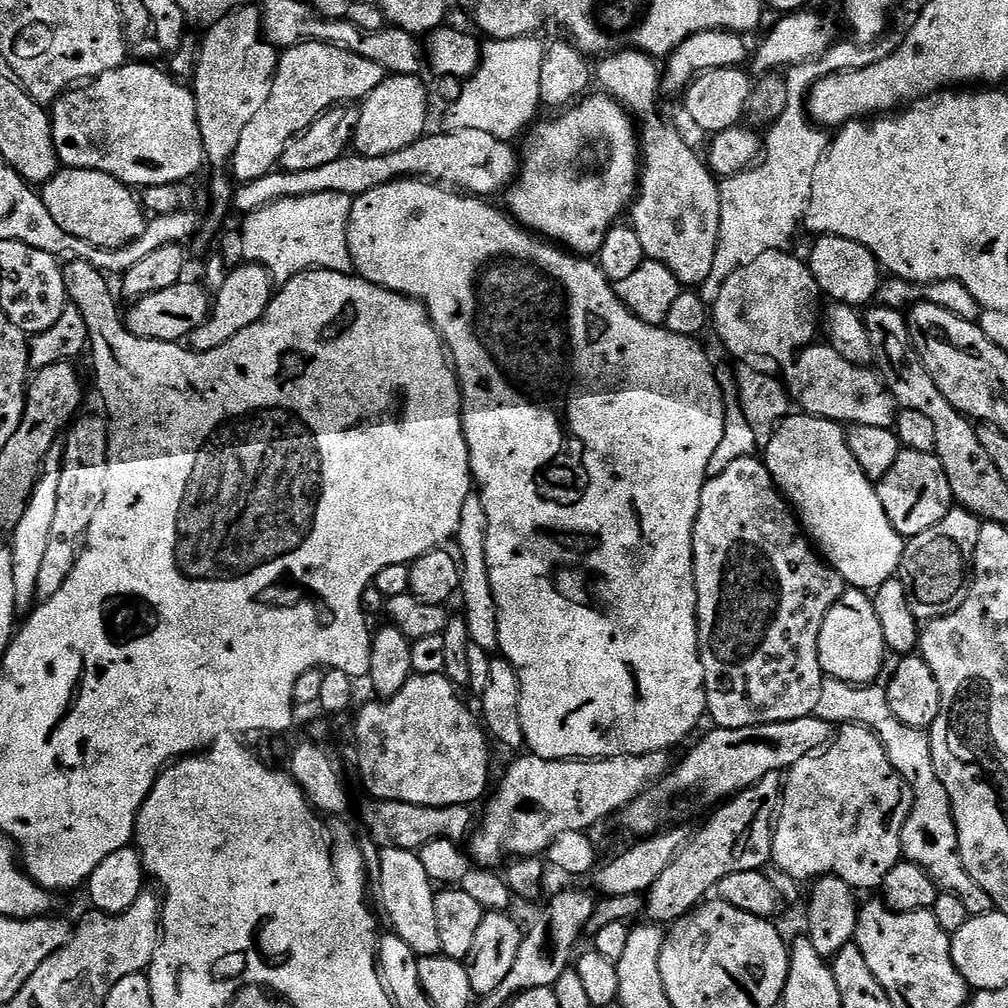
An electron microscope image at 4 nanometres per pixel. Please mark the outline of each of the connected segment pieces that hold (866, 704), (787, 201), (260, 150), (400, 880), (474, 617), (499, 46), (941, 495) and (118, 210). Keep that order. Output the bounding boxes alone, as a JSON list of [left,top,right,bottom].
[[814,679,993,917],[698,34,898,308],[230,44,386,182],[376,845,441,956],[456,500,499,654],[443,36,546,142],[876,450,954,538],[42,168,146,248]]

